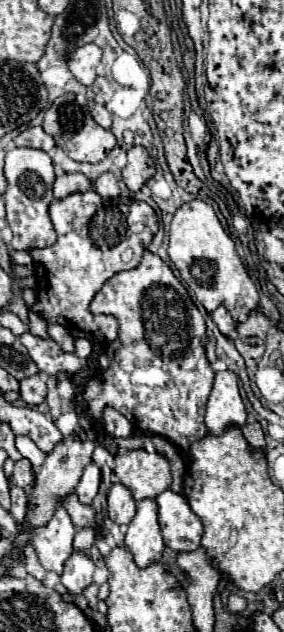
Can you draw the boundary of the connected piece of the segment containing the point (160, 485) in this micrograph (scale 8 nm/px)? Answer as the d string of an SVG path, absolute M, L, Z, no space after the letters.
M131 450L125 456L115 458L115 470L119 482L131 490L135 502L143 498L157 498L171 488L169 462L157 452Z

